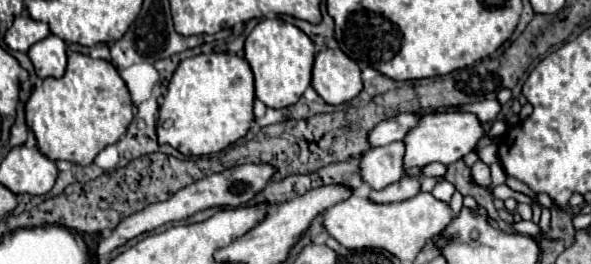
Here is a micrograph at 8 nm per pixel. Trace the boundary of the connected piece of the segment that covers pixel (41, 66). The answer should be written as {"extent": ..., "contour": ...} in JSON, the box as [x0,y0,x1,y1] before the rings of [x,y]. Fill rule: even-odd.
{"extent":[29,34,67,78],"contour":[[[49,34],[45,40],[29,48],[29,58],[39,78],[61,78],[67,68],[67,46],[61,38]]]}

